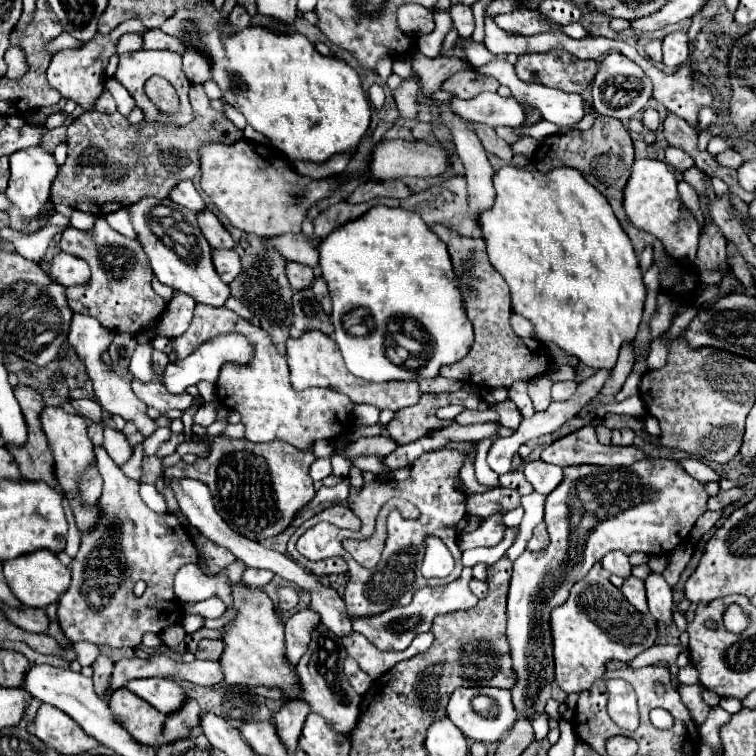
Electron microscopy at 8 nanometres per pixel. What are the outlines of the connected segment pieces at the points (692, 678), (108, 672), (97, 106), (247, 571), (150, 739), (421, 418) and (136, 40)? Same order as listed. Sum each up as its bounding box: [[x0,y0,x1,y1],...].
[[678,666,698,684],[92,656,114,698],[94,92,116,112],[242,566,274,588],[108,688,166,746],[386,392,482,444],[116,34,142,54]]

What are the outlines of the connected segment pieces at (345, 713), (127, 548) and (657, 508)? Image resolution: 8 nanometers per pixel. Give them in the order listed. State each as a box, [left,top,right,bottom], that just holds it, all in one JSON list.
[[296,624,360,734],[58,446,196,648],[508,458,708,718]]

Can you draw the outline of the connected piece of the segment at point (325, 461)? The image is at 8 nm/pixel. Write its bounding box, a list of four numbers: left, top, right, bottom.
[310,458,332,480]

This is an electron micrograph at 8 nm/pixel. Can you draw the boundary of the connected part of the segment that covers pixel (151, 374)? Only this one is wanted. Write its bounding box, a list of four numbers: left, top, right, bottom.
[128,343,156,382]

